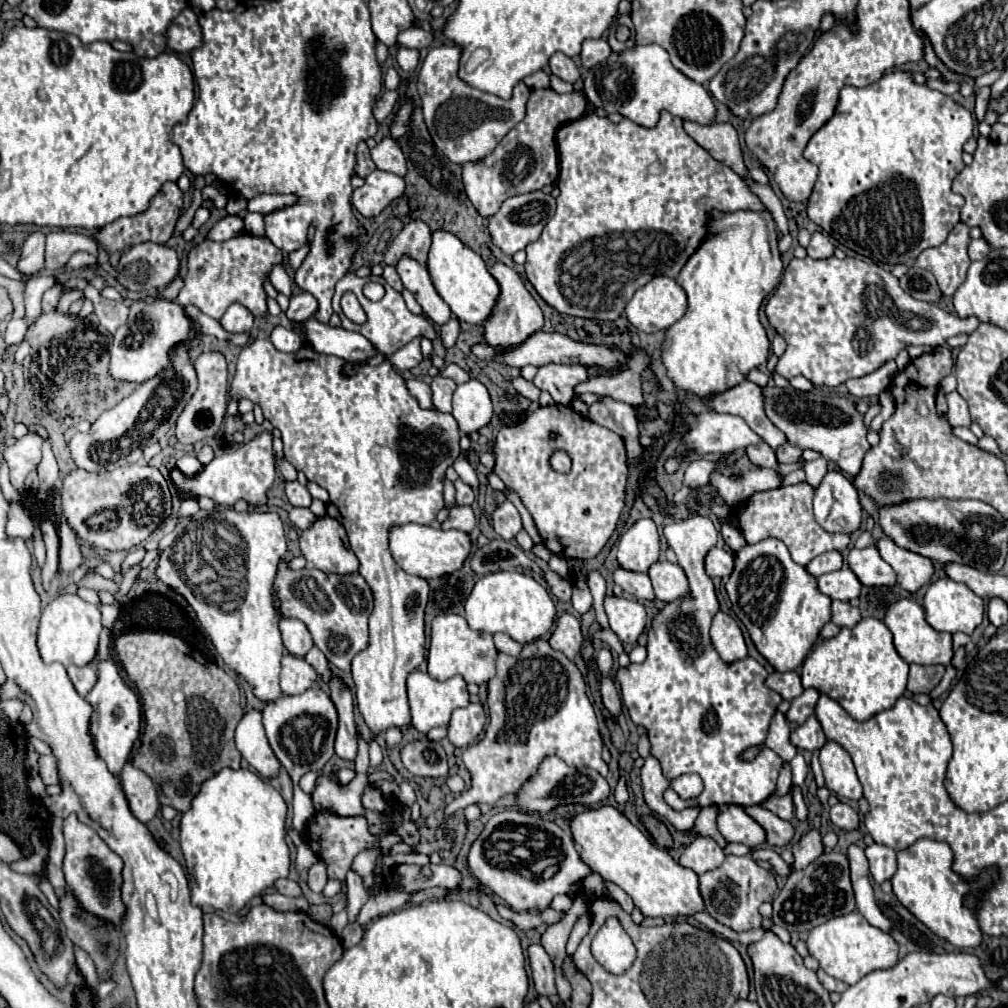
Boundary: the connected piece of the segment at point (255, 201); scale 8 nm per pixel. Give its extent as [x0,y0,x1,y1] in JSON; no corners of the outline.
[247,193,299,215]

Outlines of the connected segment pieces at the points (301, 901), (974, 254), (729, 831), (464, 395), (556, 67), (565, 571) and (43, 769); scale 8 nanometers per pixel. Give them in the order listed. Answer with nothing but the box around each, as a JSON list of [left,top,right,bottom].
[[261,891,309,911],[969,239,991,261],[717,805,767,849],[451,379,493,433],[549,53,579,83],[549,555,569,577],[39,755,57,785]]

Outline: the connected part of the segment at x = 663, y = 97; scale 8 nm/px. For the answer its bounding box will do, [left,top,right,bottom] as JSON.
[583,45,715,127]

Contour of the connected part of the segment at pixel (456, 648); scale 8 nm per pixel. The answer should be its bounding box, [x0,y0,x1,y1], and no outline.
[427,615,497,683]

